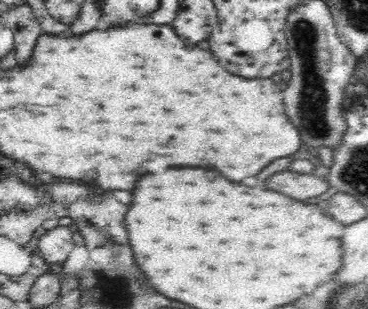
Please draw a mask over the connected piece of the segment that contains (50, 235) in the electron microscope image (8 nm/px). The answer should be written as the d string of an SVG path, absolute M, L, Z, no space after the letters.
M55 226L39 238L38 251L51 264L63 263L75 247L75 226Z

